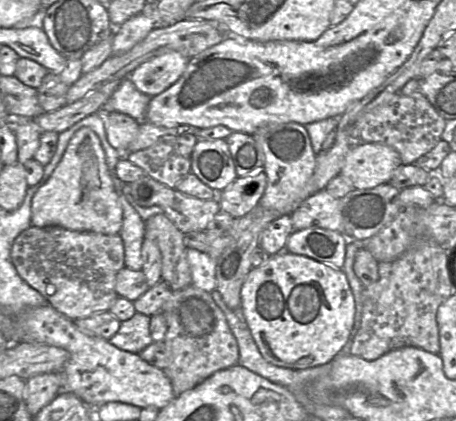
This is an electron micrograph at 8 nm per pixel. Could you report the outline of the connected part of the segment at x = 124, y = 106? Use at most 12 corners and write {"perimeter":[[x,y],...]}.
{"perimeter":[[123,78],[101,112],[145,121],[151,97]]}

